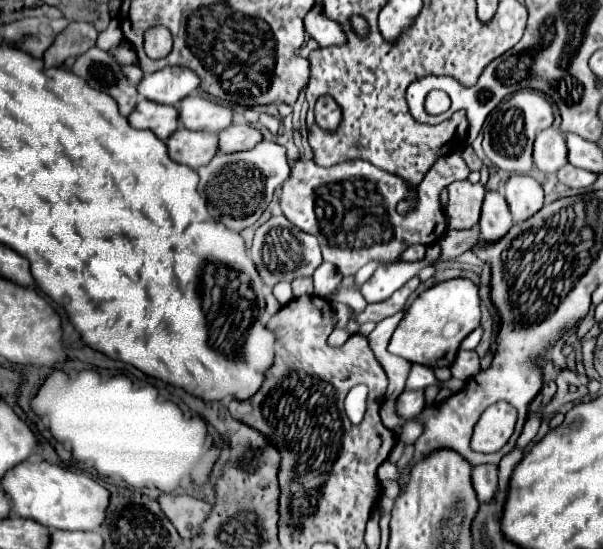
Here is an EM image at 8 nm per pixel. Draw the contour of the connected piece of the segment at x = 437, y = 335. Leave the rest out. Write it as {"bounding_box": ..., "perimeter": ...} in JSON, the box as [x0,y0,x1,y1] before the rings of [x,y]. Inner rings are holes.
{"bounding_box":[389,278,481,368],"perimeter":[[[451,278],[431,286],[415,298],[391,336],[389,352],[429,368],[449,368],[455,360],[459,344],[467,334],[479,328],[479,322],[481,300],[477,284],[473,284],[469,278]]]}

